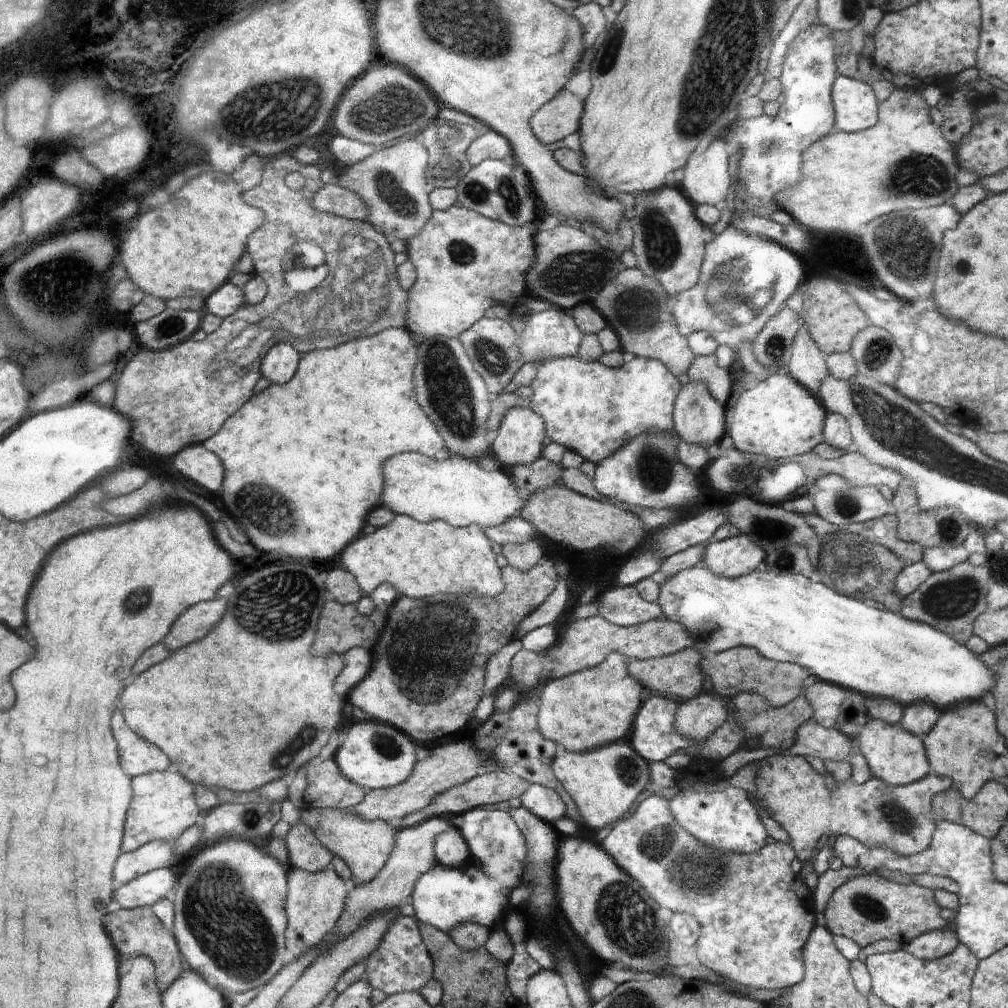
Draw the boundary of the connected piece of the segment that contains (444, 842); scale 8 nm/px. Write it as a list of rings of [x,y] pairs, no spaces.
[[[455,826],[435,836],[434,849],[438,862],[449,867],[460,868],[470,861],[467,842]]]

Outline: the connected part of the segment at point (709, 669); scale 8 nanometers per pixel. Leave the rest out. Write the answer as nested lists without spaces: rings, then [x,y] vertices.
[[[745,646],[734,647],[708,659],[705,658],[702,665],[704,672],[712,679],[713,691],[724,700],[731,700],[740,693],[753,692],[763,696],[763,699],[773,707],[783,707],[798,698],[802,682],[810,674],[809,670],[800,665],[776,662],[762,656],[756,649]]]

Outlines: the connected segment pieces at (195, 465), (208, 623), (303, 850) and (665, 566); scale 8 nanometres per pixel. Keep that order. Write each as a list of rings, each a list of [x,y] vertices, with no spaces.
[[[202,444],[184,448],[184,452],[180,452],[180,456],[176,454],[172,458],[174,468],[180,474],[184,474],[186,478],[190,478],[192,482],[196,482],[210,492],[223,490],[224,468],[222,468],[222,462],[218,460],[218,456],[214,452],[206,450]]]
[[[212,600],[212,602],[203,601],[202,604],[195,604],[188,607],[188,612],[176,620],[176,628],[172,628],[172,636],[164,640],[164,644],[170,650],[178,650],[190,642],[202,640],[208,630],[218,624],[226,610],[226,600]]]
[[[302,821],[290,827],[285,836],[289,864],[296,869],[315,873],[330,866],[334,855]]]
[[[704,541],[664,558],[658,572],[651,577],[657,583],[663,583],[681,570],[702,564],[705,548],[709,544],[708,541]]]

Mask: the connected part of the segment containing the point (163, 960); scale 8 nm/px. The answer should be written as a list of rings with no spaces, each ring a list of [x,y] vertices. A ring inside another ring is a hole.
[[[136,907],[135,909],[124,909],[110,916],[108,930],[112,932],[112,938],[116,938],[116,946],[122,954],[127,957],[144,955],[155,963],[155,972],[158,976],[158,985],[161,990],[168,988],[184,971],[187,971],[189,964],[184,960],[180,952],[178,939],[172,931],[164,926],[163,921],[155,915],[151,907]]]

